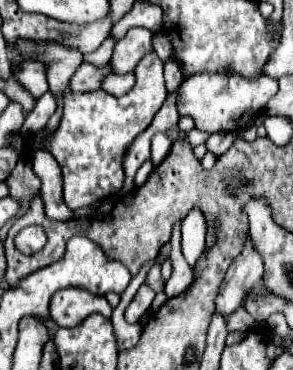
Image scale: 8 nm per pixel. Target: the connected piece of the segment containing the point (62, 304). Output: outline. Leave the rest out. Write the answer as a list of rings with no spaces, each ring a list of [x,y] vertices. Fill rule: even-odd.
[[[68,287],[58,293],[54,293],[50,303],[50,317],[60,327],[74,327],[82,323],[90,313],[102,313],[110,319],[112,307],[104,297],[92,295],[86,289]]]

